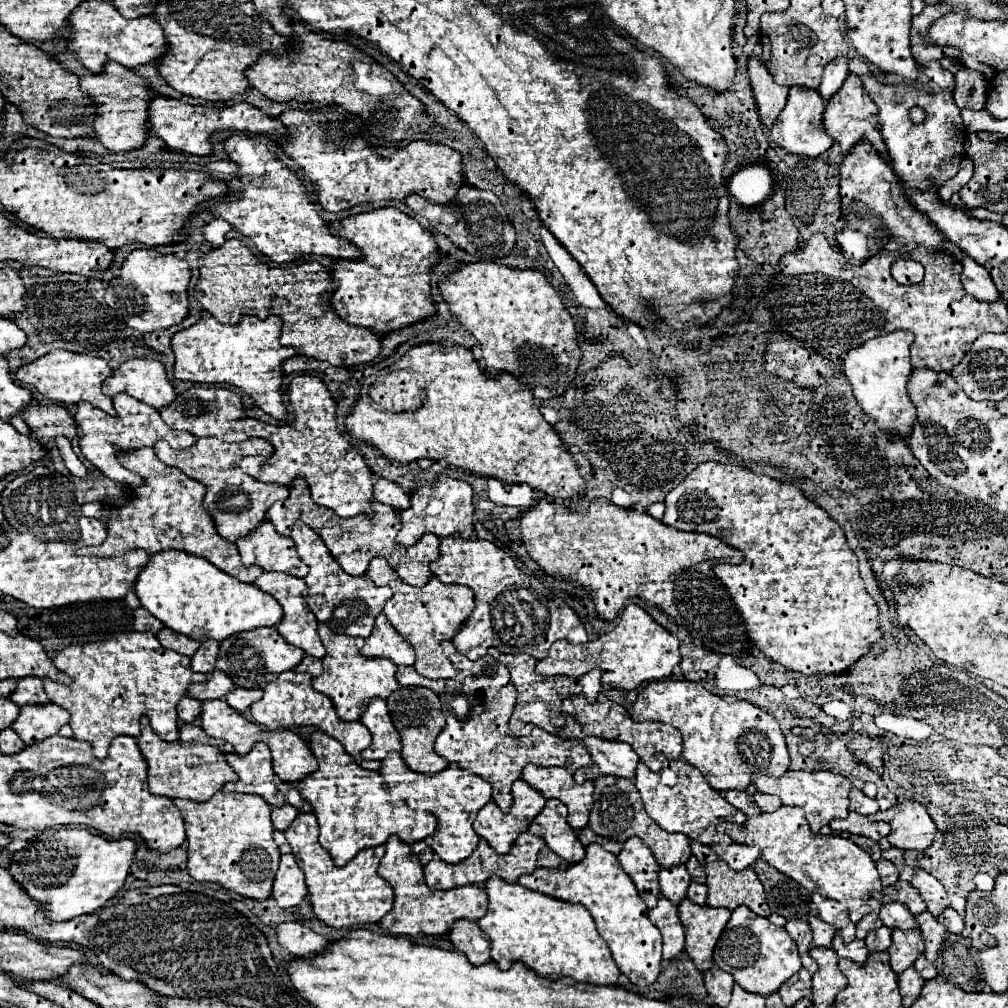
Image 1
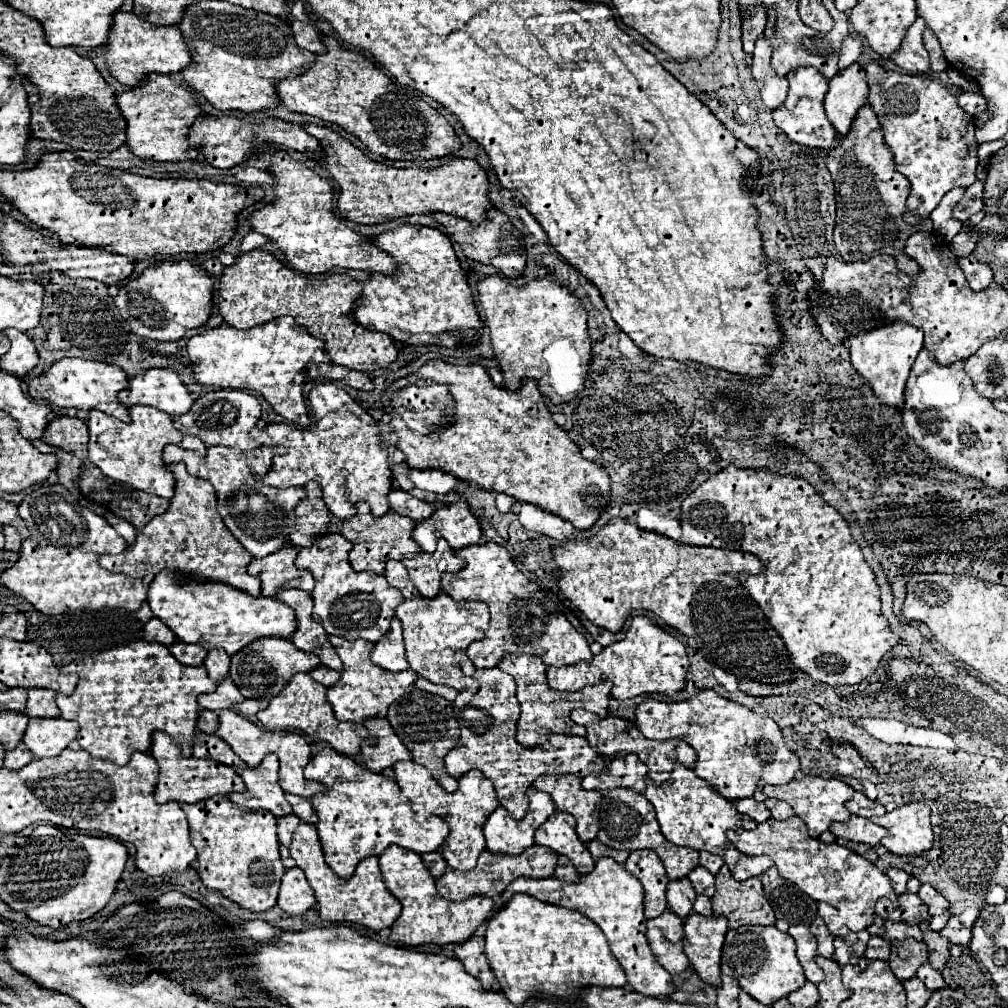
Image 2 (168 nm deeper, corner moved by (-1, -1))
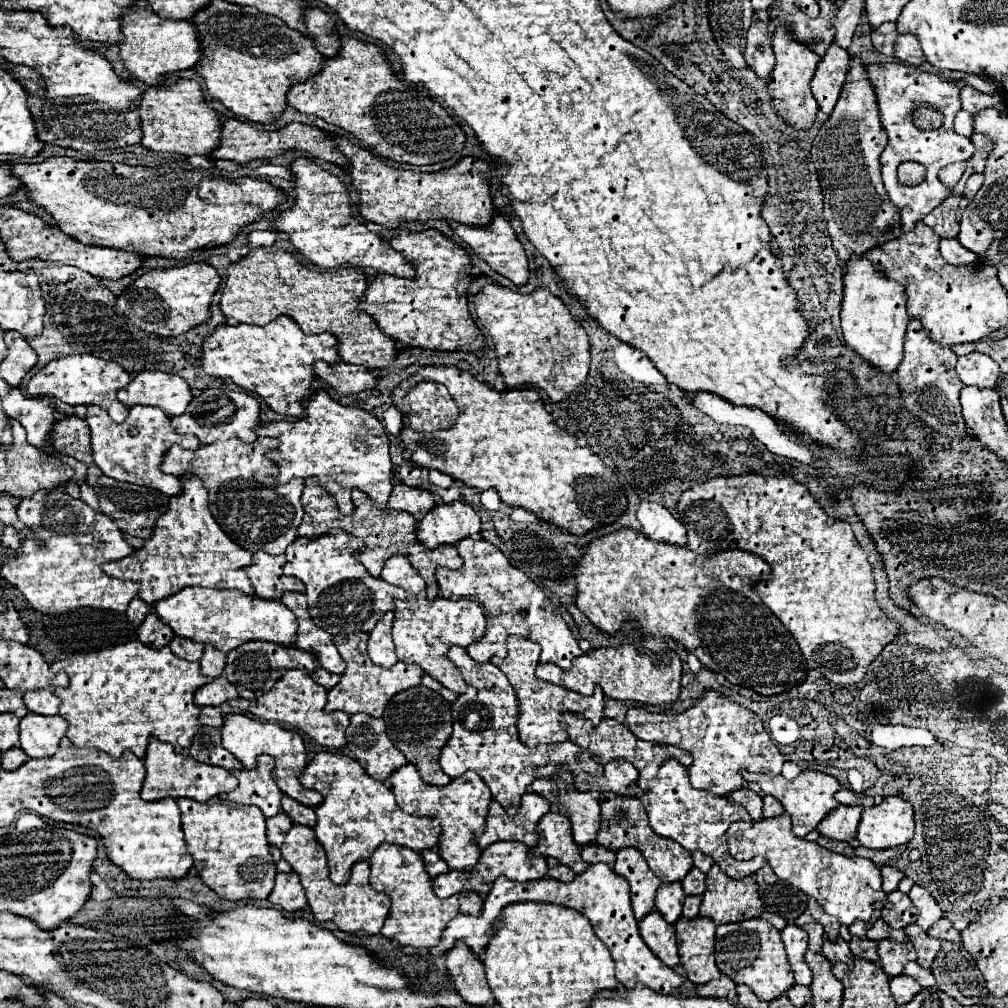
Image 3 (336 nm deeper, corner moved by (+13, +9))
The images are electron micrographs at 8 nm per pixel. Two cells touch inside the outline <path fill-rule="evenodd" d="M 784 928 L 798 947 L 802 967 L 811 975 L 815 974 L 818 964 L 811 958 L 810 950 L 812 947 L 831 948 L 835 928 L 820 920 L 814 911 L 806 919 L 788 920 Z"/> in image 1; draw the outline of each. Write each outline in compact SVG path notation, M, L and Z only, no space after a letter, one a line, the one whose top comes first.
M814 911L808 914L807 919L813 933L812 947L831 948L832 940L836 934L835 928L824 920L820 920Z
M808 919L788 920L784 928L789 936L791 936L791 939L795 941L796 947L798 947L802 967L805 967L811 975L815 974L818 964L810 955L813 933L808 924Z

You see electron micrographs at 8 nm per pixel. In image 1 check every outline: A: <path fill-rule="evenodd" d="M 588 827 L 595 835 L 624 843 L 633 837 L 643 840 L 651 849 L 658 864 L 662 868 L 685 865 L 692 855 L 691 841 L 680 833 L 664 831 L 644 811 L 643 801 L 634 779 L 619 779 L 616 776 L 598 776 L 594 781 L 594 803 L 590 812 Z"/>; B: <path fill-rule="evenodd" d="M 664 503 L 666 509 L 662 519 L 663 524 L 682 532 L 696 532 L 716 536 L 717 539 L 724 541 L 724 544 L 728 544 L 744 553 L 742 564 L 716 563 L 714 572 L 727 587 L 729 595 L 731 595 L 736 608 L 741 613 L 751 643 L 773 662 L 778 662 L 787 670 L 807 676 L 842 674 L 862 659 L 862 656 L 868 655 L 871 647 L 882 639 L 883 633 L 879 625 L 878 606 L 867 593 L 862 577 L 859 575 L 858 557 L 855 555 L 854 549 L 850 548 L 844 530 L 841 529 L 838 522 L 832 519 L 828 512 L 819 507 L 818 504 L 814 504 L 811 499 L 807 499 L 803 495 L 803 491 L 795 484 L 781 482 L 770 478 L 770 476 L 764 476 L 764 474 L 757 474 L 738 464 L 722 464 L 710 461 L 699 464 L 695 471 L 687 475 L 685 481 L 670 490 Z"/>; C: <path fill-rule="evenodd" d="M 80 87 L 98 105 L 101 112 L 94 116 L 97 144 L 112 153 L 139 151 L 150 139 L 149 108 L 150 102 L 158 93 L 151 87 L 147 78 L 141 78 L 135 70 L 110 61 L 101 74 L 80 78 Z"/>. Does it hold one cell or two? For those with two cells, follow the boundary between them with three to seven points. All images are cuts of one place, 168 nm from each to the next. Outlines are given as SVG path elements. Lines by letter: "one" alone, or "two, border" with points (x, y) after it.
A: one
B: one
C: one

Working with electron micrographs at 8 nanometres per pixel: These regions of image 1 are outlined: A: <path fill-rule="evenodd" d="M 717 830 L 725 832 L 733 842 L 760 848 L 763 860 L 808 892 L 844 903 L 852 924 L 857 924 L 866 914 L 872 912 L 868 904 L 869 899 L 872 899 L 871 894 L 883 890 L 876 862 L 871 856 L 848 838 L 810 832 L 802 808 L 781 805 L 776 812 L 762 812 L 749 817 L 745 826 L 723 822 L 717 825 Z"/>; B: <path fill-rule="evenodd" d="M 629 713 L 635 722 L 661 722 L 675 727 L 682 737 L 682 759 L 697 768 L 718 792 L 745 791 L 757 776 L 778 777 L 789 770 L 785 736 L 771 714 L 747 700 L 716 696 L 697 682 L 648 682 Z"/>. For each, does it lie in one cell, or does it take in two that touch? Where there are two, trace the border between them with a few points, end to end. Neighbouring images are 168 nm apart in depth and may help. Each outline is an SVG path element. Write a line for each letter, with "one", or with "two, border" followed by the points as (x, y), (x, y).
A: one
B: one

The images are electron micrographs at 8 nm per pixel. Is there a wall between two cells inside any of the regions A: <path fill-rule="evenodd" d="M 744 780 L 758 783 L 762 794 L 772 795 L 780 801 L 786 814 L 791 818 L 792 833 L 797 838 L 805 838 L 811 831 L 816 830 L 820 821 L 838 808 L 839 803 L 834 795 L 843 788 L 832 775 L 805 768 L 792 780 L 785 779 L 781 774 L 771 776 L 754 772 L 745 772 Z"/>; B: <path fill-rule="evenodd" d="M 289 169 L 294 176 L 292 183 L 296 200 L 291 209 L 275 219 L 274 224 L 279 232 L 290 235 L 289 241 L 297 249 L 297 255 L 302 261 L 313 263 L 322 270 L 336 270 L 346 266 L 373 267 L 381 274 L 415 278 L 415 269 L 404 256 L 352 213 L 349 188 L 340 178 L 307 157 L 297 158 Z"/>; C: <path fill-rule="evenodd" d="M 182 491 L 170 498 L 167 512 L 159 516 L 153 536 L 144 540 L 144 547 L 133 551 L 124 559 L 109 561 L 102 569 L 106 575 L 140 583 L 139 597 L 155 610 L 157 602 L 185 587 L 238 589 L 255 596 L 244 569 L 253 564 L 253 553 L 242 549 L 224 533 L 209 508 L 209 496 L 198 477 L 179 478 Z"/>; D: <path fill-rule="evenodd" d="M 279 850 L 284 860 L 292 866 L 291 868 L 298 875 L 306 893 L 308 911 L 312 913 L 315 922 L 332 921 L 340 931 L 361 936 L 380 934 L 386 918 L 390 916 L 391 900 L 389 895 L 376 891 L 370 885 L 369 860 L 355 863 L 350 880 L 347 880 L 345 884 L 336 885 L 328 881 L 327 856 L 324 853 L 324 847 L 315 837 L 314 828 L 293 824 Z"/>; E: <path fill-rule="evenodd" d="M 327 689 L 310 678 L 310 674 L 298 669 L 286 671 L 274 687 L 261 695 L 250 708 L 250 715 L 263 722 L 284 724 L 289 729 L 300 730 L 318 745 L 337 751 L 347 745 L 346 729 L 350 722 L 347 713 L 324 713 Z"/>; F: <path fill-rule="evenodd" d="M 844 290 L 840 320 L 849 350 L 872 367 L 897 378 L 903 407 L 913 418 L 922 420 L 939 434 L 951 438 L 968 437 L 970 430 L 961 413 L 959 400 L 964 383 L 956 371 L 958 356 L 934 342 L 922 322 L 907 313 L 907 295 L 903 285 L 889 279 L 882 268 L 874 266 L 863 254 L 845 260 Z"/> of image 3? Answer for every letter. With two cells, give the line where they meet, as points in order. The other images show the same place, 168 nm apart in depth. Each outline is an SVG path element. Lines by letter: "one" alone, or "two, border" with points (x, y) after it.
A: one
B: one
C: one
D: one
E: one
F: two, border (911, 318), (905, 329), (902, 358), (894, 374)

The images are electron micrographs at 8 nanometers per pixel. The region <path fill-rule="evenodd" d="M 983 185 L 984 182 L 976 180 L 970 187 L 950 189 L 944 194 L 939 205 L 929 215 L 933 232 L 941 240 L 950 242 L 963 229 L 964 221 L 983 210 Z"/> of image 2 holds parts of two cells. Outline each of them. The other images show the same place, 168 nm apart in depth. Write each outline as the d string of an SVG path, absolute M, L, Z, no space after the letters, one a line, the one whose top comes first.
M976 180L973 185L966 188L964 196L961 197L953 209L953 217L955 217L955 219L964 223L964 221L968 221L971 215L983 210L983 185L984 182Z
M966 188L950 189L944 194L939 205L929 215L929 219L933 223L933 232L940 236L941 240L950 242L957 233L963 229L962 222L953 217L953 209L956 203L964 196Z

